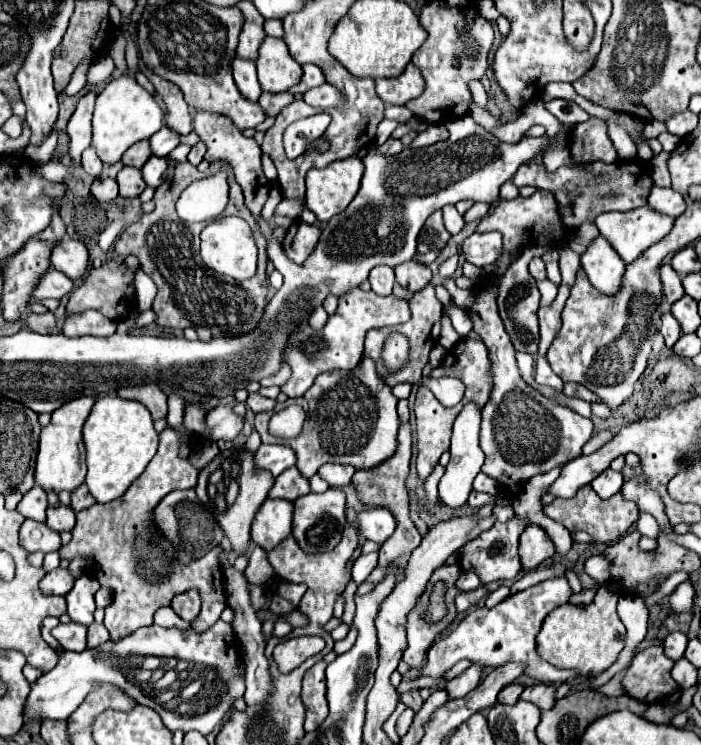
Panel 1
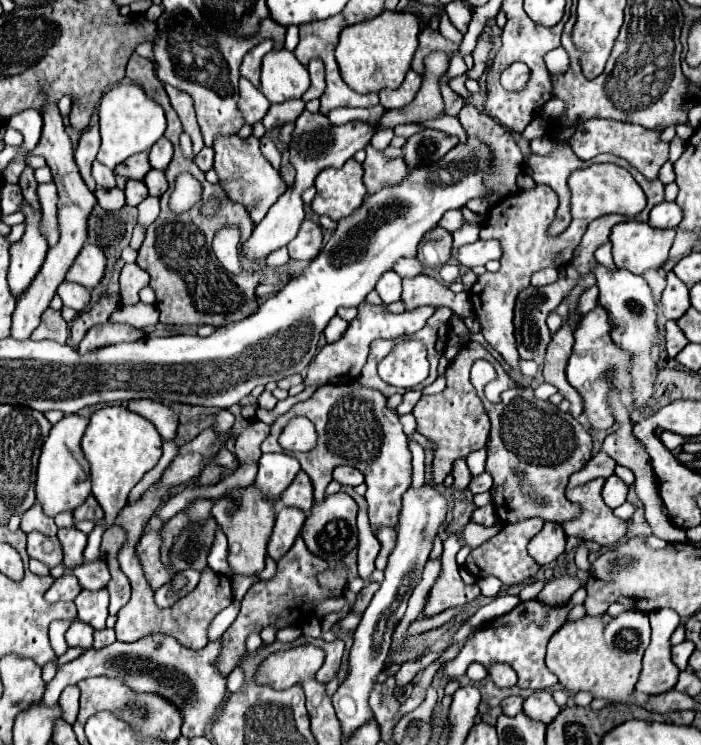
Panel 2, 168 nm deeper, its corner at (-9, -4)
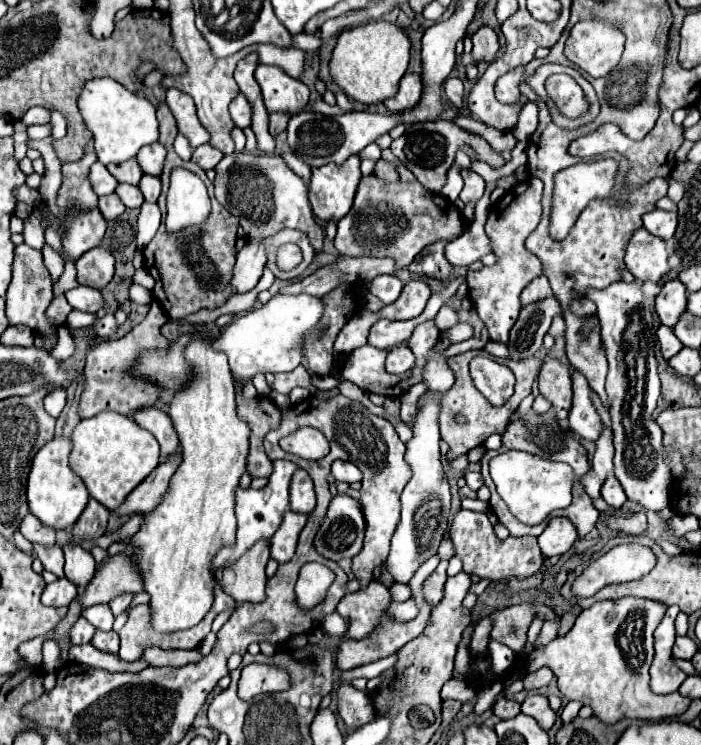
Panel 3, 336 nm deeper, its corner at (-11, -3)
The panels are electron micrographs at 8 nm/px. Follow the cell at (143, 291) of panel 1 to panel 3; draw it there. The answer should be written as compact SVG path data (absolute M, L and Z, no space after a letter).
M132 285L130 287L130 299L134 301L134 303L140 303L140 305L148 305L148 303L152 303L152 293L148 291L148 289L144 289L144 287L140 287L140 285Z

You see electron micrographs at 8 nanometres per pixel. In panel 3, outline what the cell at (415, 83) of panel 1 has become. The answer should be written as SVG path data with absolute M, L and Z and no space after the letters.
M406 73L400 81L400 91L386 99L384 105L388 107L388 111L392 113L400 113L400 111L406 111L406 109L412 109L418 101L420 101L420 95L422 95L422 79L418 73Z

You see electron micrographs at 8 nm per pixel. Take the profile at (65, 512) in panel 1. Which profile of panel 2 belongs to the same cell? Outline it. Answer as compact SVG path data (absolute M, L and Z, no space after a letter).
M60 528L58 540L64 548L64 564L68 570L82 564L82 552L86 548L86 534L78 528Z

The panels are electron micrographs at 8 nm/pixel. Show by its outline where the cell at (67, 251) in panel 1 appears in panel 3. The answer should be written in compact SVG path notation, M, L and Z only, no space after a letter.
M90 249L76 261L78 269L78 283L94 289L104 289L114 275L114 257L102 249Z

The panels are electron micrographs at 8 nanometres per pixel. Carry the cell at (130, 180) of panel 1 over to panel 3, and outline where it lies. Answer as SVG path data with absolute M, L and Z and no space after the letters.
M118 185L116 187L116 195L120 197L120 201L128 207L128 209L134 209L134 207L140 207L144 203L144 197L140 195L140 189L136 185Z

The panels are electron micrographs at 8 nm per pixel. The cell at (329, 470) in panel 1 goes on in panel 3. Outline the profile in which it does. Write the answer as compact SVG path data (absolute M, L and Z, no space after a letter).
M334 461L332 463L332 475L338 481L344 481L344 483L354 483L354 481L362 479L360 469L354 463L350 463L350 461Z

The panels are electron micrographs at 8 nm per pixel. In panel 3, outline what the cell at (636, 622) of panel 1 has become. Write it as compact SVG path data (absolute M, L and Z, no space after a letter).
M570 701L570 703L564 707L564 711L562 711L562 723L568 725L570 721L574 721L576 715L578 715L578 711L580 711L580 707L582 707L580 701Z

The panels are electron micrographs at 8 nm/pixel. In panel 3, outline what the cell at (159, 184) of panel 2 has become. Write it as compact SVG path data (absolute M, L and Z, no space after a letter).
M144 175L140 179L140 183L138 183L138 189L142 191L144 201L156 203L156 199L160 195L160 179L158 177L152 177L152 175Z

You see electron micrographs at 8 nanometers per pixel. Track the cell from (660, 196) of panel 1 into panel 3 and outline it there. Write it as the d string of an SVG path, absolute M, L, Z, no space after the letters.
M654 209L650 213L646 213L642 217L644 221L644 229L650 231L652 235L660 237L660 239L670 239L676 231L676 225L678 225L678 215L676 213L670 213L670 211L660 211L660 209Z

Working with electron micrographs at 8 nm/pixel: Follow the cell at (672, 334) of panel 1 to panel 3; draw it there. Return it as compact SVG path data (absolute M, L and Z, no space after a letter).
M658 327L656 329L656 337L658 337L658 343L660 343L660 353L664 359L670 359L674 357L680 349L682 349L682 343L676 339L674 331L670 327Z

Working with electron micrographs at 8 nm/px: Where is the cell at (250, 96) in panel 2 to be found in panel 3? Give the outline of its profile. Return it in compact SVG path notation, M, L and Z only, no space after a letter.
M240 93L232 103L230 103L230 115L232 115L232 121L236 127L244 129L244 127L250 127L250 117L252 117L252 109L248 107L244 95Z

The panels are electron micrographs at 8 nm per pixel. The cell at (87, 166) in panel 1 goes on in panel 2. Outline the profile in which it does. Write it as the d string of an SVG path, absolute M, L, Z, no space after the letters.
M94 160L94 164L92 164L92 176L94 176L96 184L102 186L102 188L114 188L116 186L116 174L114 174L114 170L106 168L98 160Z

